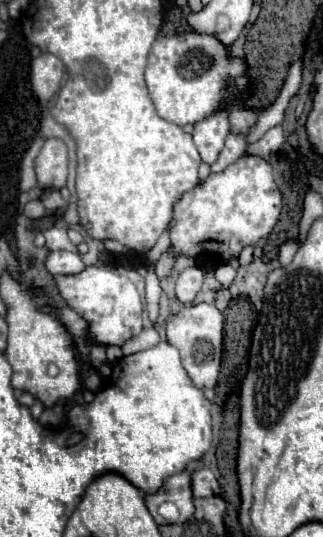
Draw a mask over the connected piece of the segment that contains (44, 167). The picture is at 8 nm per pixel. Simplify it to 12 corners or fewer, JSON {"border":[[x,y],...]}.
{"border":[[62,140],[44,142],[36,158],[40,188],[66,186],[68,152]]}

